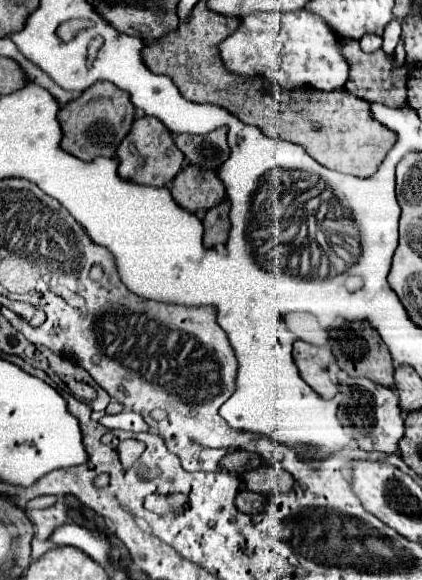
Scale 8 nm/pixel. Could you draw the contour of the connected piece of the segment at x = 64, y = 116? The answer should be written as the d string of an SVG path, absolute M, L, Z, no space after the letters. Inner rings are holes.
M96 82L90 90L86 90L84 94L82 94L82 98L78 96L76 100L72 100L68 106L64 106L60 112L58 112L58 122L60 122L60 126L62 126L62 142L60 142L60 148L64 150L64 152L68 152L68 154L72 154L72 156L76 156L76 158L80 158L80 160L84 160L84 162L92 162L94 158L98 158L98 156L104 156L104 158L114 158L116 156L116 148L118 148L118 144L124 140L124 136L130 132L130 126L132 126L132 122L134 122L134 106L132 106L132 102L130 102L130 96L124 92L124 90L120 90L118 86L114 86L114 84L110 84L110 82ZM94 98L104 98L104 116L96 116L96 110L94 110L94 116L92 116L92 100Z

